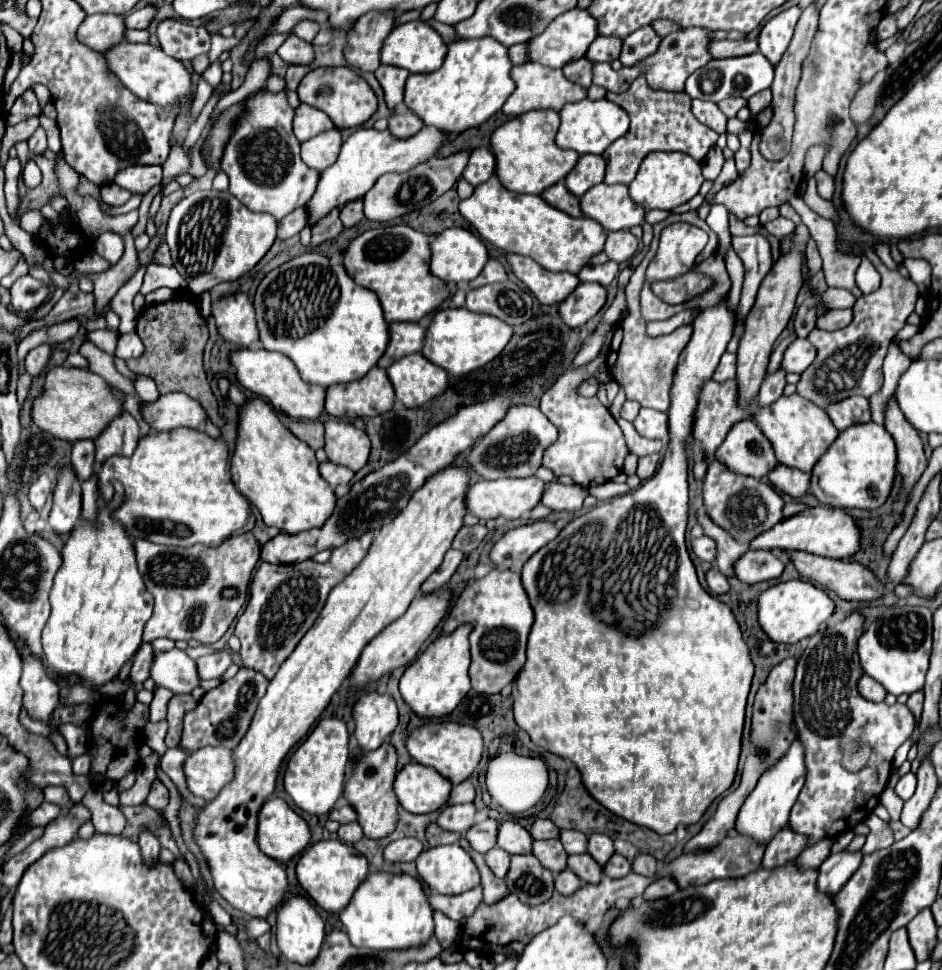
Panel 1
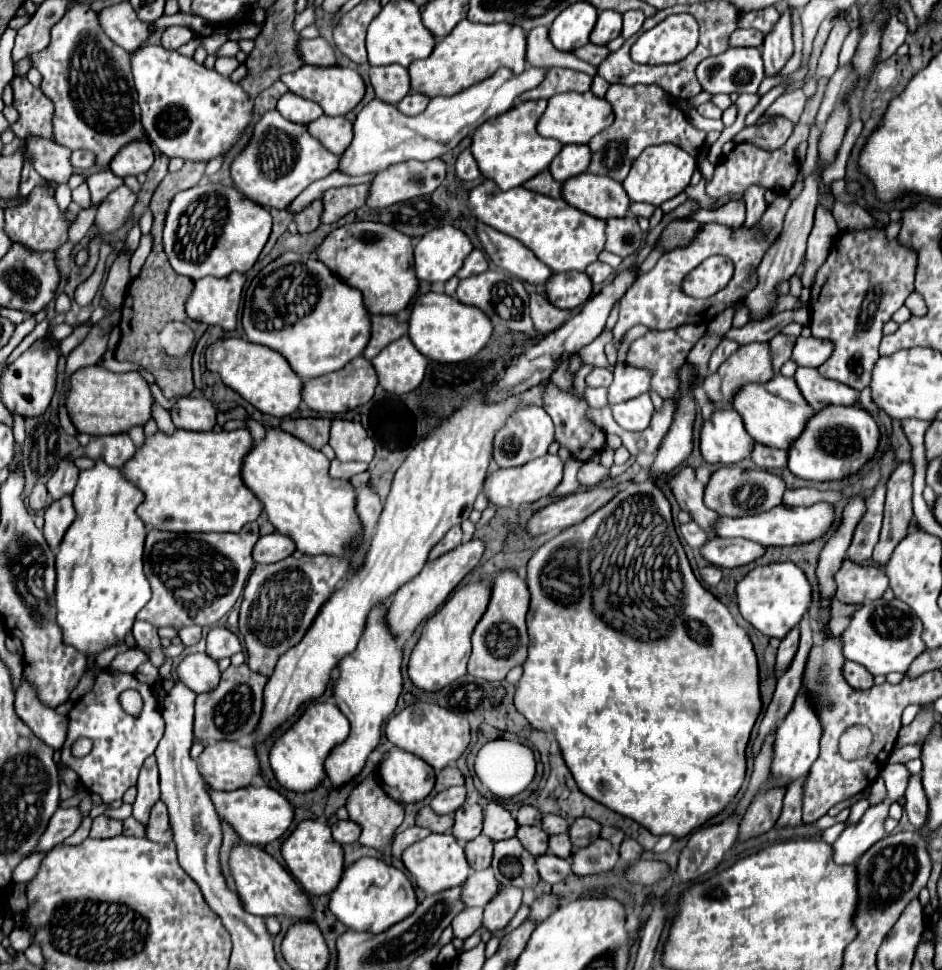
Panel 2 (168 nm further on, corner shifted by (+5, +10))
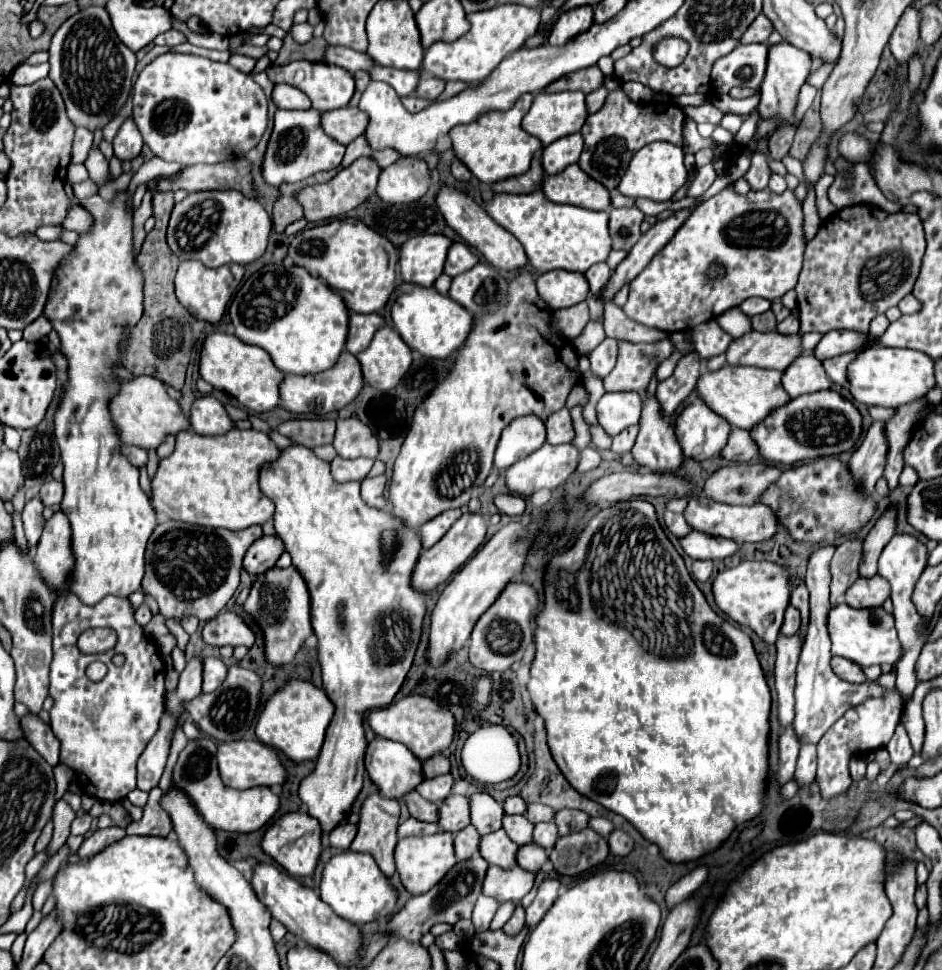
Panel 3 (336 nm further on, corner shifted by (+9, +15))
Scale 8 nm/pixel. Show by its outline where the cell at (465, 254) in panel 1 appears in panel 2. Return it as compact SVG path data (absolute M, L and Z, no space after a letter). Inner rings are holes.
M440 226L424 234L414 246L416 276L426 282L446 282L474 250L470 238L454 226Z

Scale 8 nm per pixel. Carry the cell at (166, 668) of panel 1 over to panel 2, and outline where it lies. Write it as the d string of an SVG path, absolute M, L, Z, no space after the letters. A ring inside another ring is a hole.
M188 654L178 664L176 674L178 674L178 680L186 682L186 686L194 690L196 694L208 692L216 688L220 682L218 664L212 658L208 658L206 654Z

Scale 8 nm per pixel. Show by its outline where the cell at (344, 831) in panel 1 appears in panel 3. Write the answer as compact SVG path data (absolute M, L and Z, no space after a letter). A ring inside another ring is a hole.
M344 823L344 825L338 825L330 835L328 835L328 841L332 847L338 847L338 849L348 849L350 843L354 841L358 833L358 827L352 825L352 823Z

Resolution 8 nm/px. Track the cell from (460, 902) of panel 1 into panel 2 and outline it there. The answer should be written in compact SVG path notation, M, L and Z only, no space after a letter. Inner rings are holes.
M490 868L472 872L468 880L462 884L460 900L464 900L466 906L486 906L490 898L496 894L496 890L498 890L498 882Z

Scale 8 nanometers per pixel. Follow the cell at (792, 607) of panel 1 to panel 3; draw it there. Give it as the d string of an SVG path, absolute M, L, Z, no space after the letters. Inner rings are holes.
M742 561L712 581L712 593L718 609L742 627L750 627L766 643L776 643L784 611L790 605L790 581L786 571L770 561Z

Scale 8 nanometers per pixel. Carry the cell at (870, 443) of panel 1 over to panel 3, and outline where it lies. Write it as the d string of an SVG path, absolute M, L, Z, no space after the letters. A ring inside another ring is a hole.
M824 389L820 393L800 395L790 399L788 405L774 409L760 425L752 427L750 437L756 443L762 459L792 465L798 461L810 461L816 457L850 451L860 439L860 431L862 417L858 409L836 391Z

